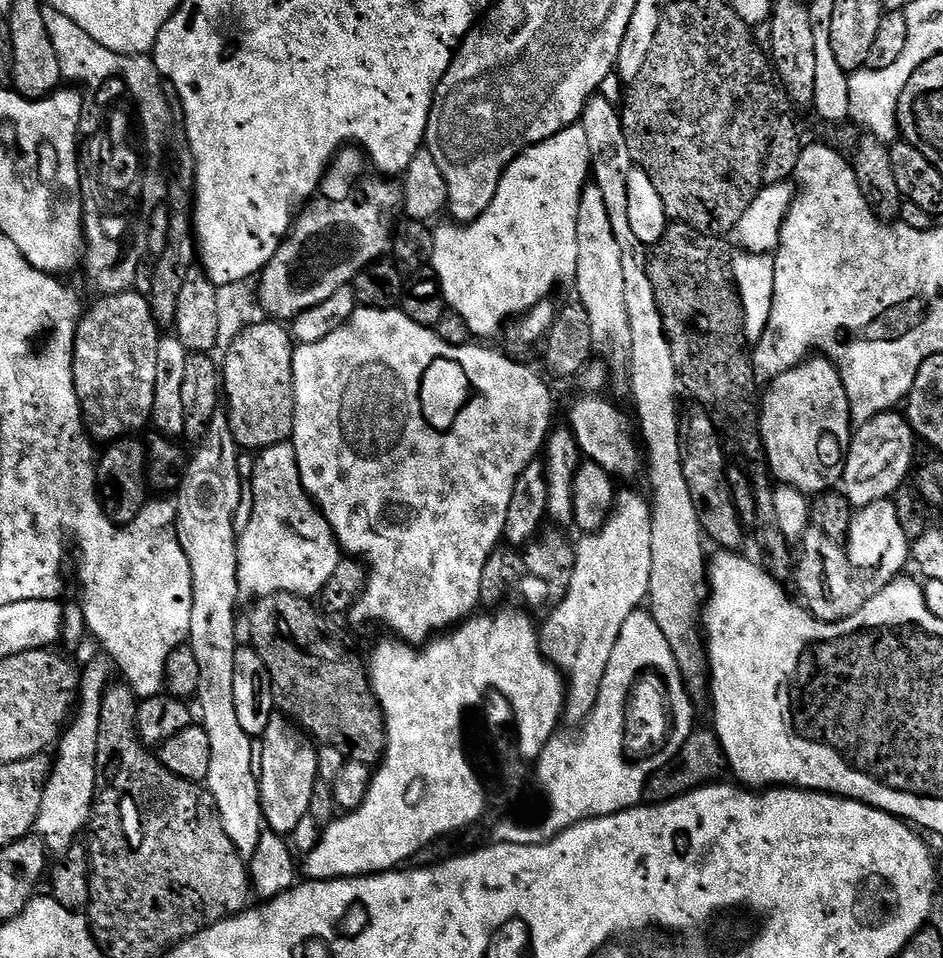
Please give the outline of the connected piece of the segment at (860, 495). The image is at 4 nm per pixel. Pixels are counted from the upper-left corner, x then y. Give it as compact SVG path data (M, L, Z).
M899 411L884 412L876 416L866 426L855 429L848 454L844 462L842 491L853 509L870 506L870 502L895 497L905 487L907 478L914 468L912 455L916 452L917 437L911 426Z

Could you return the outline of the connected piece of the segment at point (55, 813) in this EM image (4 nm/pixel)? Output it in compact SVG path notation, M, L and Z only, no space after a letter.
M100 654L100 657L89 662L85 668L82 668L80 672L80 687L78 689L78 703L74 709L74 715L69 719L59 741L58 741L58 749L60 748L60 753L57 754L56 760L54 756L54 763L51 765L48 780L44 783L44 793L42 794L42 802L40 803L40 813L38 814L38 818L36 819L36 827L34 829L35 835L39 836L49 853L52 854L63 854L68 851L69 848L72 847L73 844L77 843L80 831L87 829L89 827L91 818L92 818L92 803L96 800L96 755L98 754L98 714L102 714L102 698L104 697L104 691L108 688L108 685L111 683L112 677L111 674L114 674L114 664L113 661L106 657L105 655Z

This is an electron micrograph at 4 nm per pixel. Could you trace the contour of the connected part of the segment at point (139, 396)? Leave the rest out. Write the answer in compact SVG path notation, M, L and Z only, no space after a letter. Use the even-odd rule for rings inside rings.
M135 290L126 292L115 292L103 295L92 309L85 311L80 317L80 325L76 331L76 346L72 355L72 365L74 366L74 386L80 399L80 409L84 415L84 426L88 429L88 434L95 441L102 440L104 444L109 444L113 440L127 439L130 435L138 434L145 425L151 423L153 406L154 406L154 386L158 376L158 342L161 338L159 324L153 318L147 297L141 295Z

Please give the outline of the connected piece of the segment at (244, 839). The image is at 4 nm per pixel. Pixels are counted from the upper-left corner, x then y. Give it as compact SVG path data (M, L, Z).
M217 410L214 418L208 423L208 432L203 440L199 441L200 448L195 453L191 453L188 469L184 472L184 481L180 483L178 495L175 497L176 502L176 537L182 546L182 550L186 554L186 560L190 562L190 574L192 575L192 589L194 590L194 606L190 614L190 634L188 640L190 646L194 650L194 658L198 658L198 690L196 696L200 700L200 712L198 708L198 716L202 719L202 726L206 730L206 734L210 734L210 774L206 781L206 791L212 798L213 804L216 806L216 812L222 821L222 830L226 834L228 841L236 847L236 851L241 857L251 858L254 850L260 841L260 833L265 831L266 825L263 816L263 807L260 804L260 781L258 779L258 756L252 752L253 737L246 734L246 730L242 730L242 726L238 726L238 710L234 710L234 654L238 647L236 641L236 600L241 599L240 587L238 586L238 554L236 553L236 545L238 543L238 534L234 530L234 518L238 514L238 498L242 494L242 486L238 478L238 466L242 463L241 453L238 451L237 444L234 440L234 434L231 433L230 422L227 415L223 411Z

